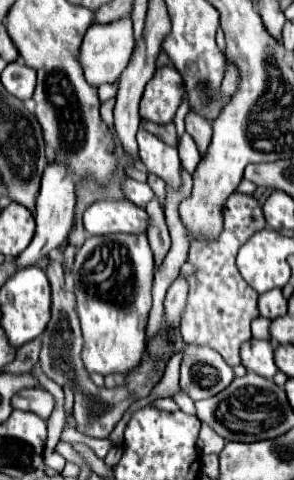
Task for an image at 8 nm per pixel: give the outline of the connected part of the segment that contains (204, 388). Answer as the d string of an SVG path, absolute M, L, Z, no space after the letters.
M187 345L181 361L181 389L193 399L209 399L233 381L233 369L217 351L203 345Z

